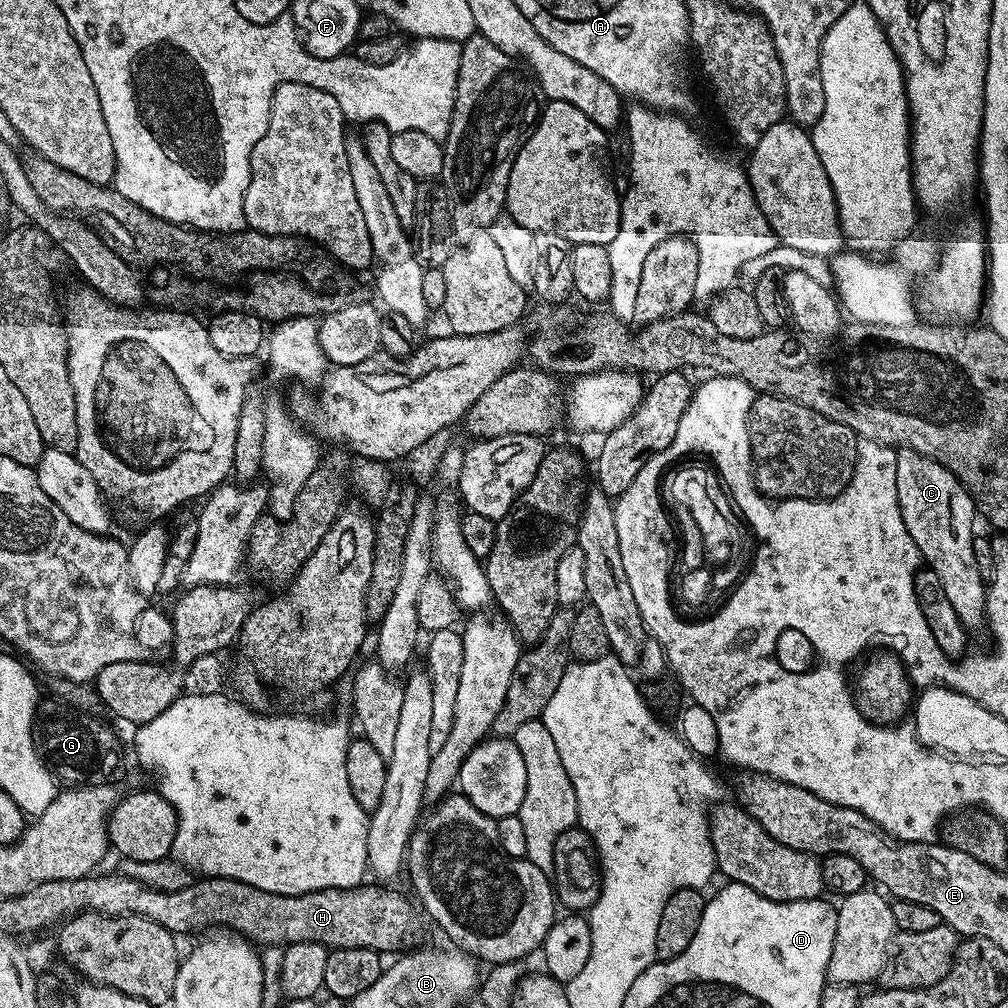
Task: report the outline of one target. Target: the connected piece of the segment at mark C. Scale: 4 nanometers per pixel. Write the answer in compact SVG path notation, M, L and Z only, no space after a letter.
M896 448L896 493L902 522L918 546L923 563L938 574L950 606L964 627L975 630L986 620L986 576L974 558L972 539L978 513L972 495L946 466L913 448Z

